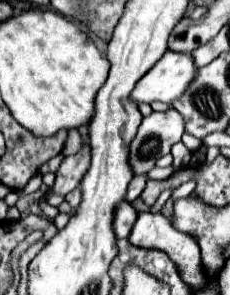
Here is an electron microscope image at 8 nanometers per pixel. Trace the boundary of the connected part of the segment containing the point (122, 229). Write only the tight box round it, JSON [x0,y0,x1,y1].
[112,201,138,239]

